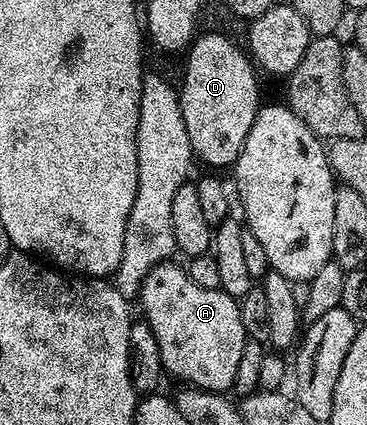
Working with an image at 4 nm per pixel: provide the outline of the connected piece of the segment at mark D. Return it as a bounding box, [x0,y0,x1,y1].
[179,31,259,169]

